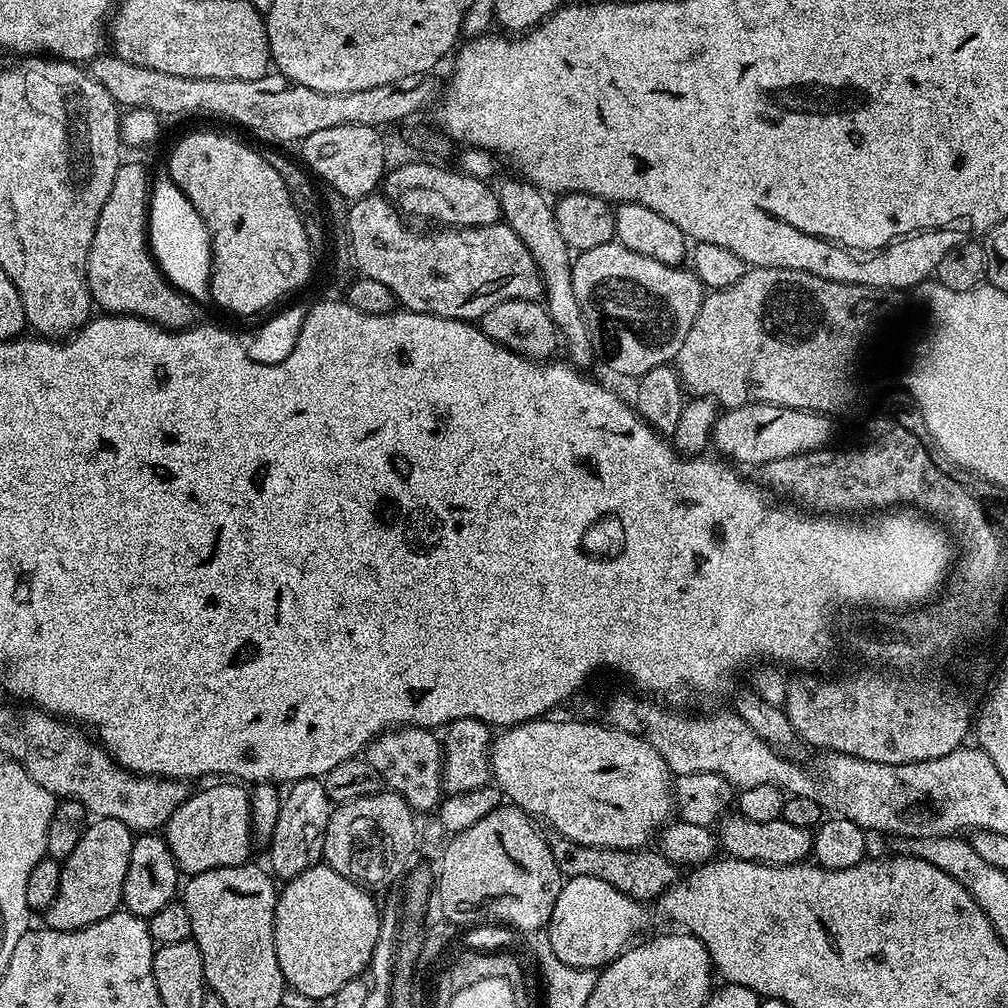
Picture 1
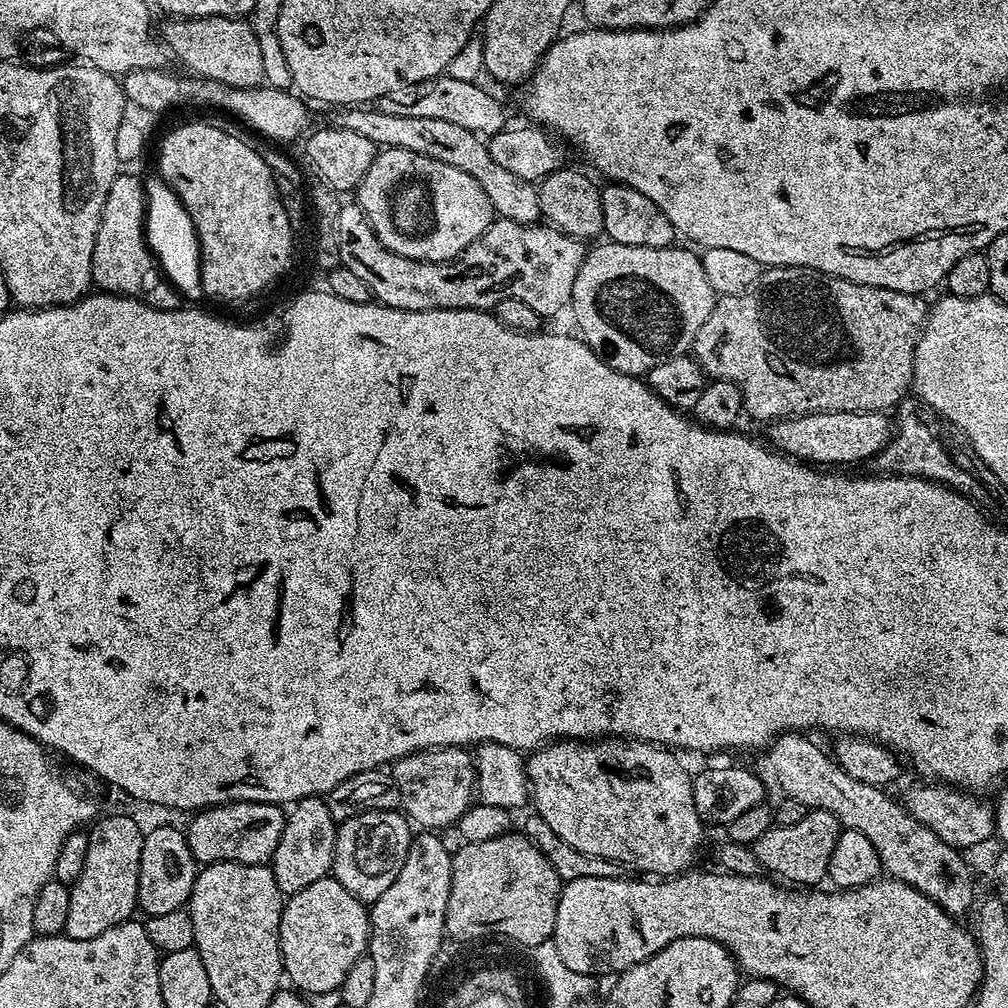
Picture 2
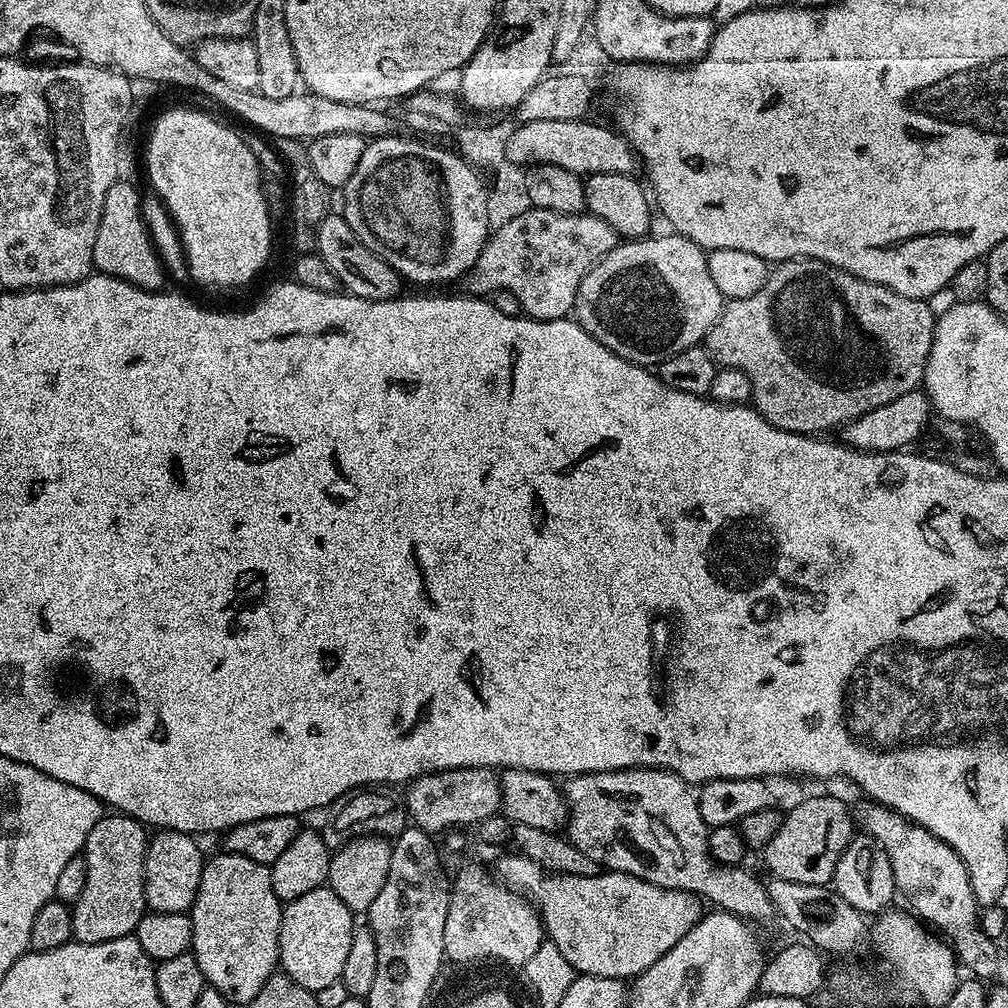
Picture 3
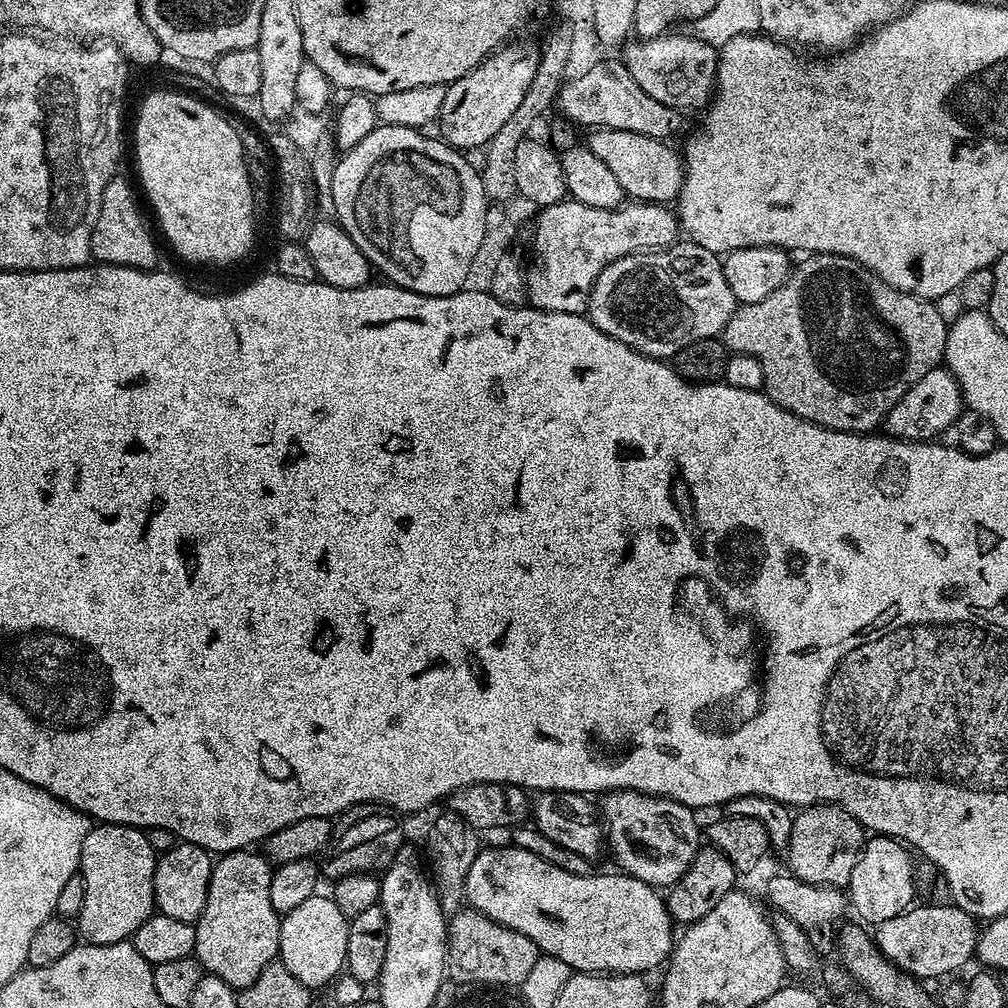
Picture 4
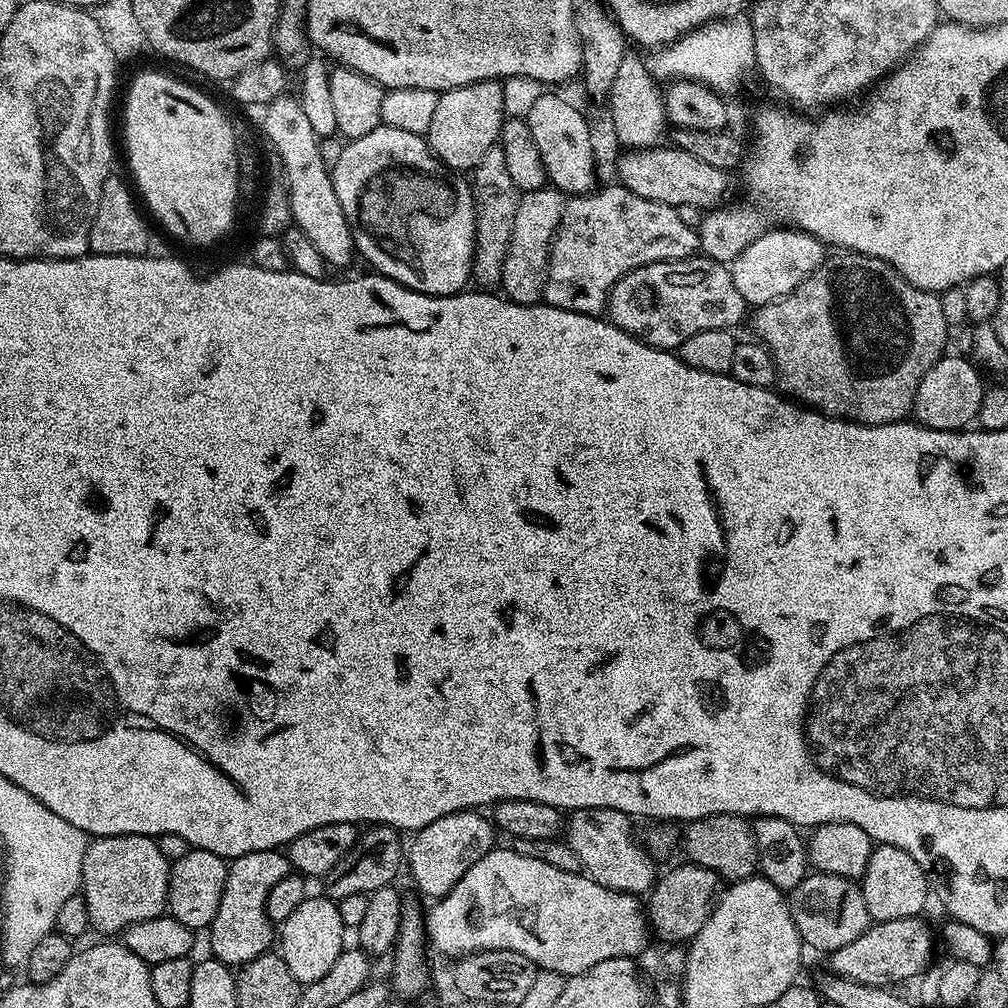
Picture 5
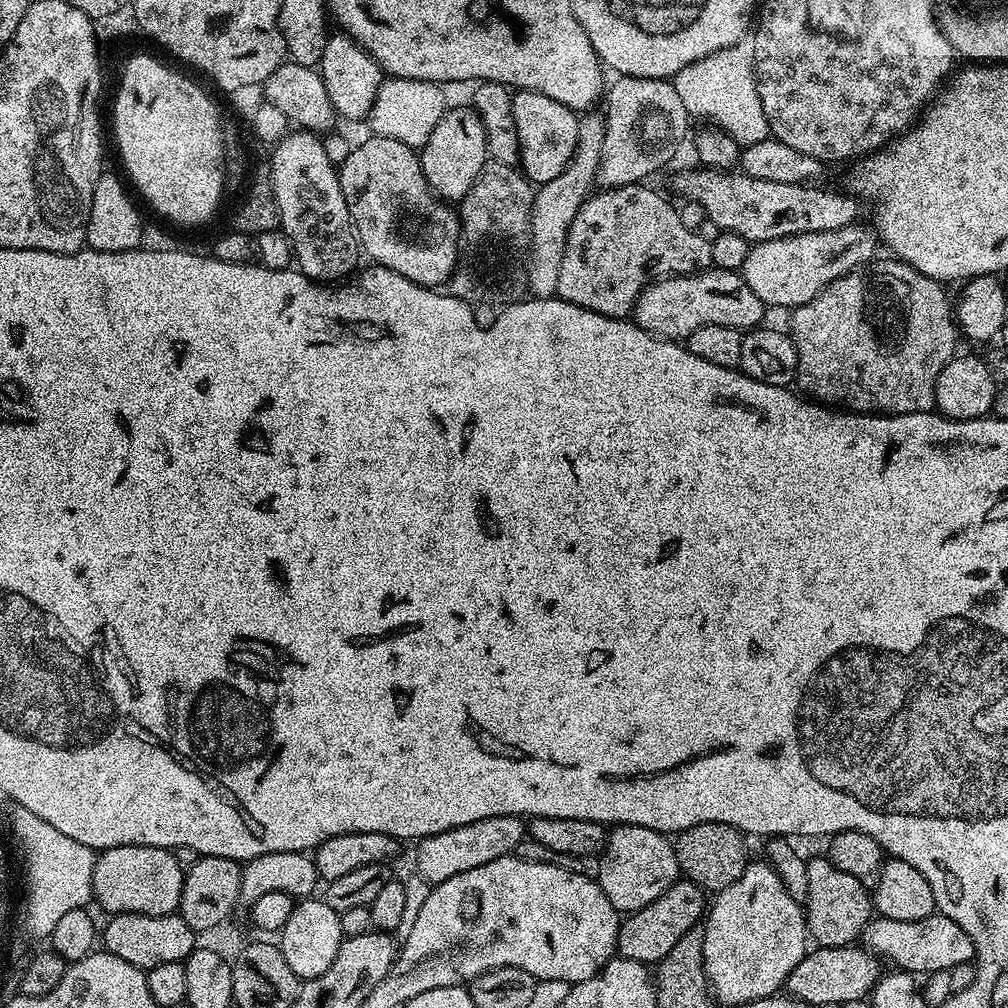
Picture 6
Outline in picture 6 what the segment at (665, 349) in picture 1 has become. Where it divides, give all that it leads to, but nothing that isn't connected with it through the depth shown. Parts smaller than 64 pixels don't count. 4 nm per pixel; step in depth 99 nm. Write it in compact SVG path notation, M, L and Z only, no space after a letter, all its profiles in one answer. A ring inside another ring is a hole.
M713 266L702 272L689 272L687 276L665 276L663 280L649 284L636 300L634 323L662 340L684 342L690 334L694 334L694 330L702 326L730 326L751 330L763 321L760 319L763 318L764 312L766 312L766 305L760 301L758 294L754 294L754 290L750 290L750 286L746 286L743 275L739 271L731 272Z

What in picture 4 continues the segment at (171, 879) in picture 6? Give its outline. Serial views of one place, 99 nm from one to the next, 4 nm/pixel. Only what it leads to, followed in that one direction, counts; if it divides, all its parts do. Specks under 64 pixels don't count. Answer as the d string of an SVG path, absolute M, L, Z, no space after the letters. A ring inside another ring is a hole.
M97 823L86 834L86 842L82 842L80 870L78 875L86 886L86 902L82 902L82 910L78 917L78 932L90 944L117 944L128 940L136 933L138 926L153 915L154 902L154 870L158 859L157 849L152 849L148 841L149 833L142 828L131 828L128 824Z

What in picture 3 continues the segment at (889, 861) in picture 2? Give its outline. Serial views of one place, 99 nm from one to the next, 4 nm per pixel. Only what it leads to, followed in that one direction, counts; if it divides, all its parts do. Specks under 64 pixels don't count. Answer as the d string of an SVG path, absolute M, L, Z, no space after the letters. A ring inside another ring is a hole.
M875 802L865 803L865 808L858 812L858 820L864 823L863 831L873 836L886 850L890 858L890 870L894 870L896 891L909 904L907 907L925 925L933 924L952 935L951 947L956 959L965 973L985 982L1000 982L1004 976L1004 956L995 939L983 932L978 919L976 895L970 886L970 876L958 853L940 840L928 828L908 820L893 808Z

